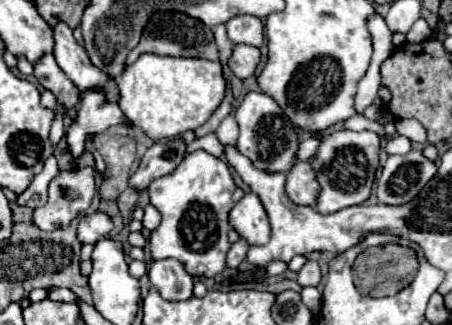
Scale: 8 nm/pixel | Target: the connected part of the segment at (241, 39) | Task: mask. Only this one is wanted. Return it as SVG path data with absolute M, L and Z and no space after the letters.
M235 16L225 26L227 26L227 36L233 44L247 44L261 48L263 22L257 16Z

